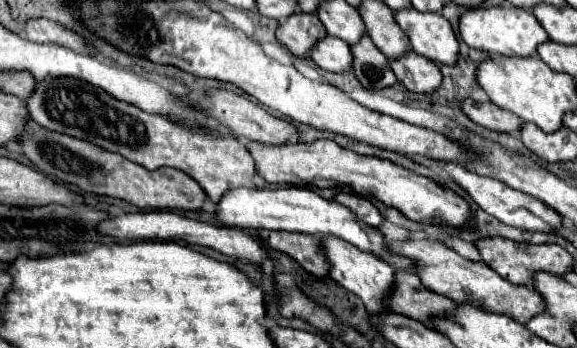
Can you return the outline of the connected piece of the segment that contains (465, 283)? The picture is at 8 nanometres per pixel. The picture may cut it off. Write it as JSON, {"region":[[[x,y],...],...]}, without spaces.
{"region":[[[424,239],[424,241],[388,243],[388,247],[396,253],[402,253],[402,255],[418,261],[418,275],[422,277],[422,283],[426,287],[430,287],[430,291],[450,297],[456,303],[472,303],[484,311],[502,313],[518,323],[528,323],[530,315],[538,315],[538,311],[542,311],[542,307],[546,307],[546,303],[542,303],[542,295],[538,295],[536,289],[524,287],[524,285],[514,285],[514,283],[502,279],[486,263],[468,261],[440,241]]]}

